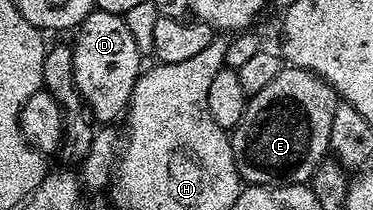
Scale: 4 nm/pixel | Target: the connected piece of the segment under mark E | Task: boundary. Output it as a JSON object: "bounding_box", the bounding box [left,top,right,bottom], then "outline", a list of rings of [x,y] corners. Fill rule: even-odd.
{"bounding_box":[231,66,338,187],"outline":[[[290,66],[282,69],[279,77],[271,81],[271,85],[248,96],[243,117],[239,117],[239,125],[231,131],[235,169],[242,180],[259,187],[275,187],[287,183],[308,184],[316,167],[330,152],[331,121],[335,117],[338,102],[337,92],[324,79],[301,67]]]}

